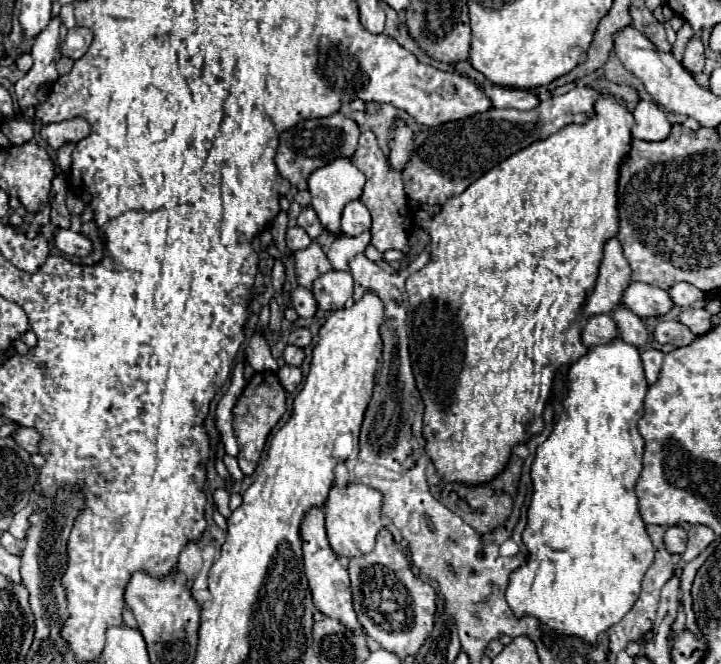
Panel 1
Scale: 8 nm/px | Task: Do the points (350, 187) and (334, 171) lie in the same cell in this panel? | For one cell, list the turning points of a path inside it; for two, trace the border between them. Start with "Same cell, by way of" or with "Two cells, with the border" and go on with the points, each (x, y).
Same cell, by way of (343, 179)

